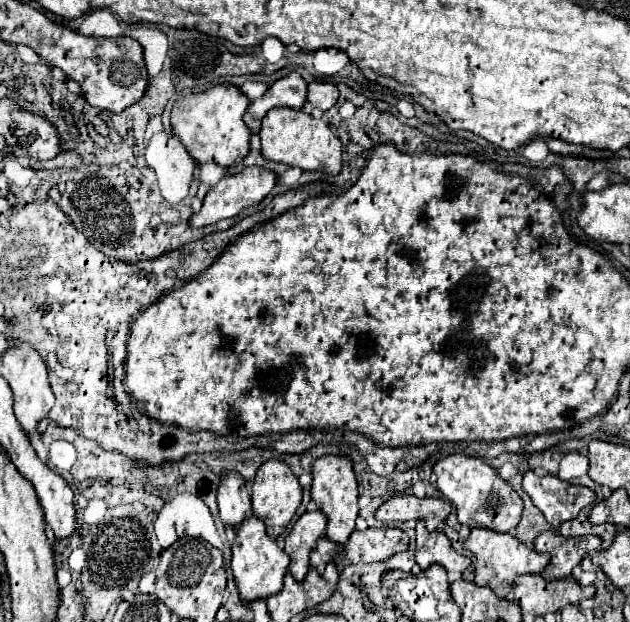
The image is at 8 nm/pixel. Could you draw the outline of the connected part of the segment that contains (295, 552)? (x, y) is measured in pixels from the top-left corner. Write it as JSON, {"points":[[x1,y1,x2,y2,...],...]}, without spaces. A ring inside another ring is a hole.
{"points":[[314,510,314,512,304,512,298,518,298,522,292,526,290,534,286,536,284,550,290,556,288,572,296,580,304,580,310,568,308,554,314,548,320,534,324,534,324,530,326,530,326,516,320,510]]}

